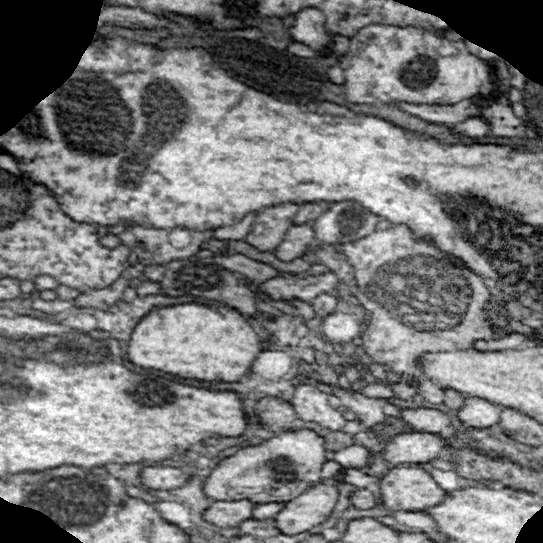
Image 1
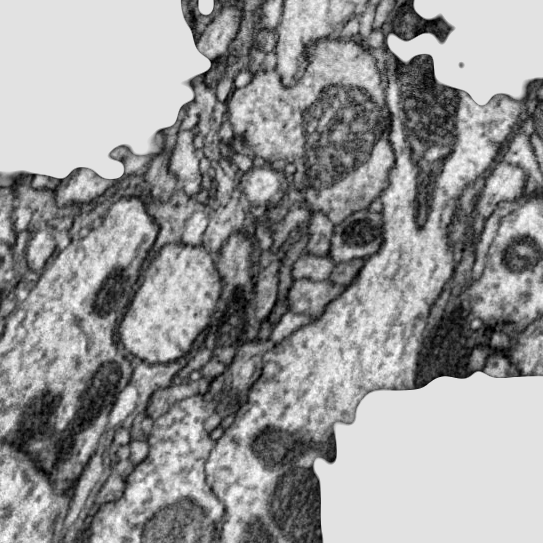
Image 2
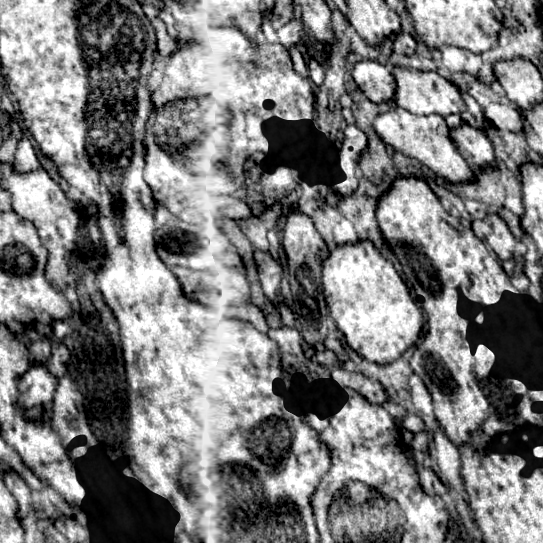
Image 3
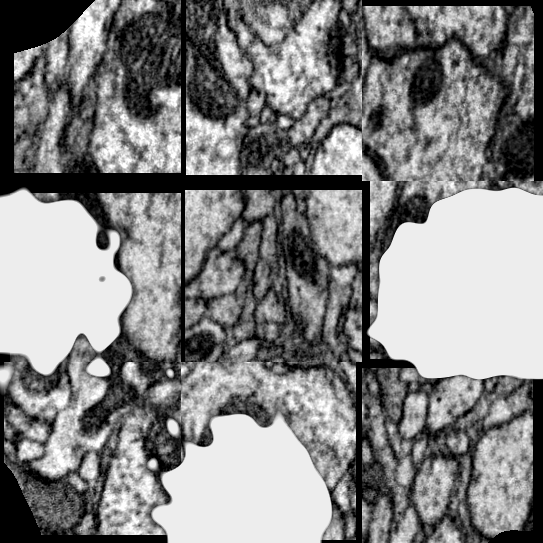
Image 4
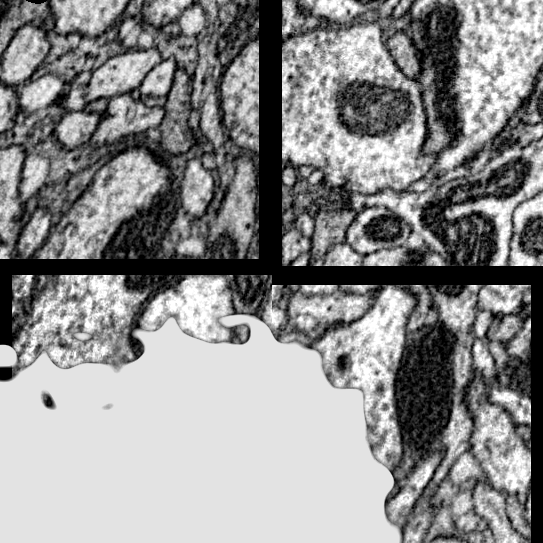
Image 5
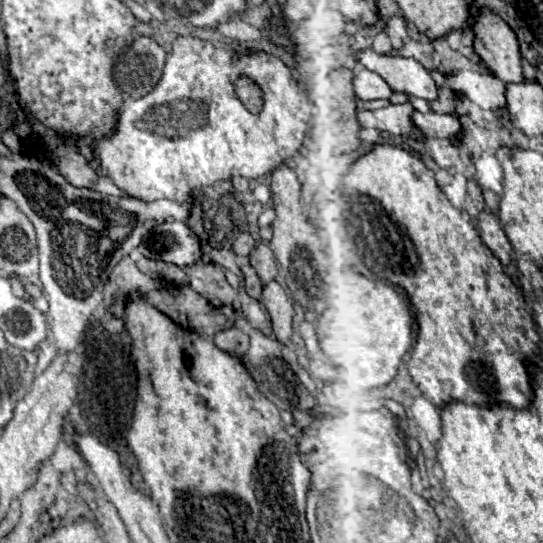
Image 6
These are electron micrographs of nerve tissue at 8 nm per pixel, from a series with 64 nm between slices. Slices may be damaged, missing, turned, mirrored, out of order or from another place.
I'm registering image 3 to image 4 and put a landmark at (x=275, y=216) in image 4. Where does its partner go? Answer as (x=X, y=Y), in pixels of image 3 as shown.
(x=294, y=321)

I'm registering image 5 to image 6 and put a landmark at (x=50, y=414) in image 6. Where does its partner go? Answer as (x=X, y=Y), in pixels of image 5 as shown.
(x=479, y=420)

